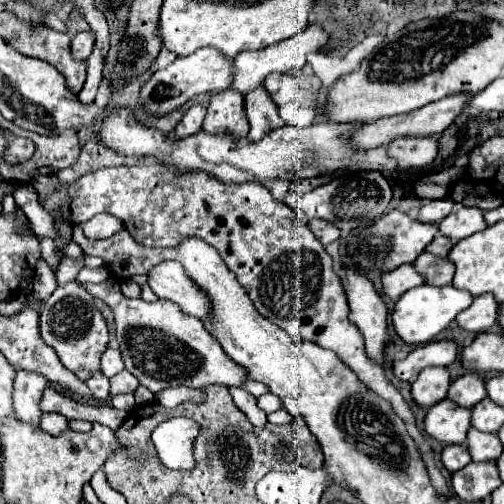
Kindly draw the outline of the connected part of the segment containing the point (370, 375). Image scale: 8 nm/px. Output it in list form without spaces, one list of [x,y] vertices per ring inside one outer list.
[[[152,162],[152,164],[140,164],[140,166],[100,168],[100,170],[94,170],[86,176],[74,180],[72,184],[62,184],[58,190],[54,190],[54,194],[48,194],[46,198],[38,198],[38,200],[46,212],[58,210],[60,218],[68,224],[82,224],[100,212],[108,212],[124,222],[124,228],[132,234],[132,238],[138,244],[148,246],[148,248],[156,248],[156,246],[174,248],[186,236],[196,236],[196,238],[204,240],[206,244],[214,246],[218,250],[218,254],[222,256],[222,260],[226,262],[226,266],[236,274],[238,282],[250,294],[256,310],[262,316],[266,316],[270,322],[274,322],[276,326],[288,330],[290,334],[296,326],[298,334],[304,340],[316,342],[318,346],[332,350],[346,366],[350,366],[356,372],[356,376],[372,392],[376,392],[378,396],[382,396],[384,400],[388,400],[392,404],[394,412],[404,420],[410,436],[418,444],[424,462],[432,464],[432,450],[426,444],[424,434],[416,428],[412,410],[408,408],[408,404],[404,402],[400,392],[386,380],[382,366],[366,354],[364,338],[362,338],[360,330],[348,320],[350,310],[348,310],[346,292],[342,288],[338,274],[332,270],[334,262],[332,262],[330,254],[324,250],[322,242],[310,232],[308,224],[304,224],[304,220],[300,220],[300,216],[288,204],[274,202],[272,194],[262,184],[248,182],[242,186],[228,186],[202,172],[174,176],[174,172],[170,168],[158,166]]]

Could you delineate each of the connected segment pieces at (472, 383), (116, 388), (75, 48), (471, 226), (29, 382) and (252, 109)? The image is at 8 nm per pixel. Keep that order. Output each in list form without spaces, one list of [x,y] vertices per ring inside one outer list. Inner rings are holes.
[[[466,372],[456,382],[452,382],[446,396],[448,396],[448,400],[456,402],[462,408],[472,408],[474,404],[478,404],[480,400],[486,398],[484,380],[476,372]]]
[[[128,370],[118,372],[114,378],[110,378],[110,394],[108,399],[116,394],[133,393],[139,386],[138,379],[134,378]]]
[[[80,32],[72,38],[72,56],[80,58],[80,60],[88,60],[88,56],[92,54],[94,48],[94,34],[88,32]]]
[[[458,206],[454,212],[450,212],[438,224],[440,234],[446,236],[446,238],[450,238],[452,242],[468,238],[474,232],[480,232],[484,228],[486,228],[486,222],[484,222],[482,210],[478,210],[478,208],[466,208],[466,206]]]
[[[18,370],[14,380],[14,412],[20,422],[40,426],[42,420],[40,400],[46,386],[48,382],[40,374]]]
[[[260,86],[244,96],[244,108],[250,120],[250,142],[260,140],[264,134],[284,124],[284,120],[278,116],[278,108],[274,106],[270,94],[266,94],[266,90],[262,90]]]

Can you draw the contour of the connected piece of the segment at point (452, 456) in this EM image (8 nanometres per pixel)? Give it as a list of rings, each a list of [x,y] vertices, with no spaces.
[[[452,444],[452,446],[446,446],[442,450],[442,464],[448,472],[456,472],[456,470],[462,470],[466,464],[470,462],[470,454],[468,454],[468,448],[464,444]]]

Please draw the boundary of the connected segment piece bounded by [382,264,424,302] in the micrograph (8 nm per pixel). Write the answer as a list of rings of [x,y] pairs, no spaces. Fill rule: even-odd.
[[[404,264],[388,274],[382,276],[382,288],[384,288],[384,294],[390,298],[390,300],[398,300],[406,290],[410,288],[416,288],[416,286],[422,286],[424,284],[424,278],[414,270],[412,264]]]

